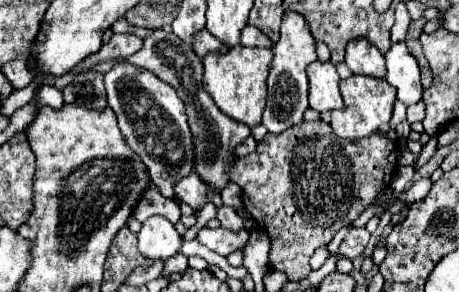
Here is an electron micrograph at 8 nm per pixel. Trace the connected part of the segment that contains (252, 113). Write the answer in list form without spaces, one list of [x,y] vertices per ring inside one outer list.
[[[236,45],[228,53],[206,53],[206,57],[202,57],[204,65],[202,85],[222,113],[254,127],[260,123],[266,105],[266,73],[270,61],[272,61],[270,49],[244,47],[244,45]]]

